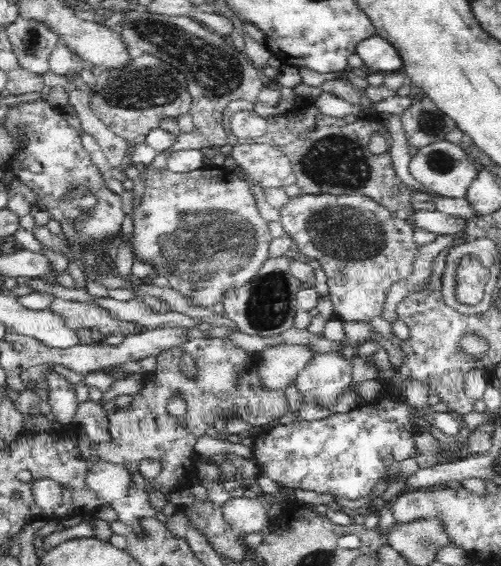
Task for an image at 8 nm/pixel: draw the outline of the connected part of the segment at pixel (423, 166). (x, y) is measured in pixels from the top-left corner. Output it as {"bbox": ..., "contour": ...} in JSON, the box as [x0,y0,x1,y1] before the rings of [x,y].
{"bbox":[408,139,478,200],"contour":[[[447,139],[428,143],[419,148],[408,162],[408,170],[433,196],[452,198],[452,200],[466,199],[470,184],[478,176],[474,158],[468,156],[458,144]]]}

